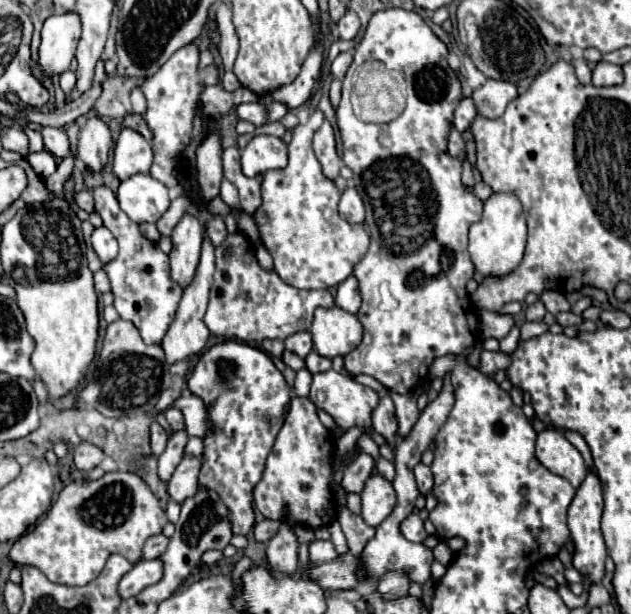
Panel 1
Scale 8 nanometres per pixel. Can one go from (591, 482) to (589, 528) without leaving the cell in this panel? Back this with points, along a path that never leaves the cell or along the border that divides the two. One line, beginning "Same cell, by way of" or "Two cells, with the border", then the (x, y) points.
Same cell, by way of (593, 514)

